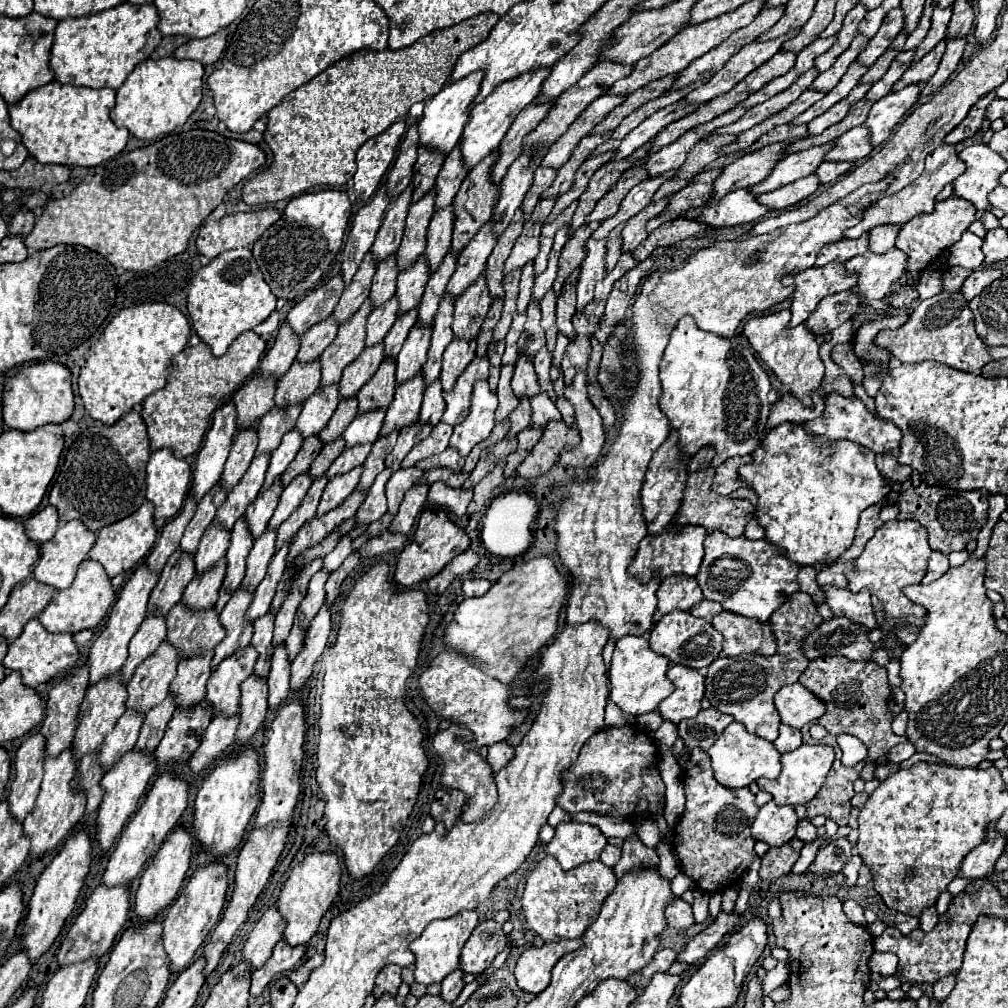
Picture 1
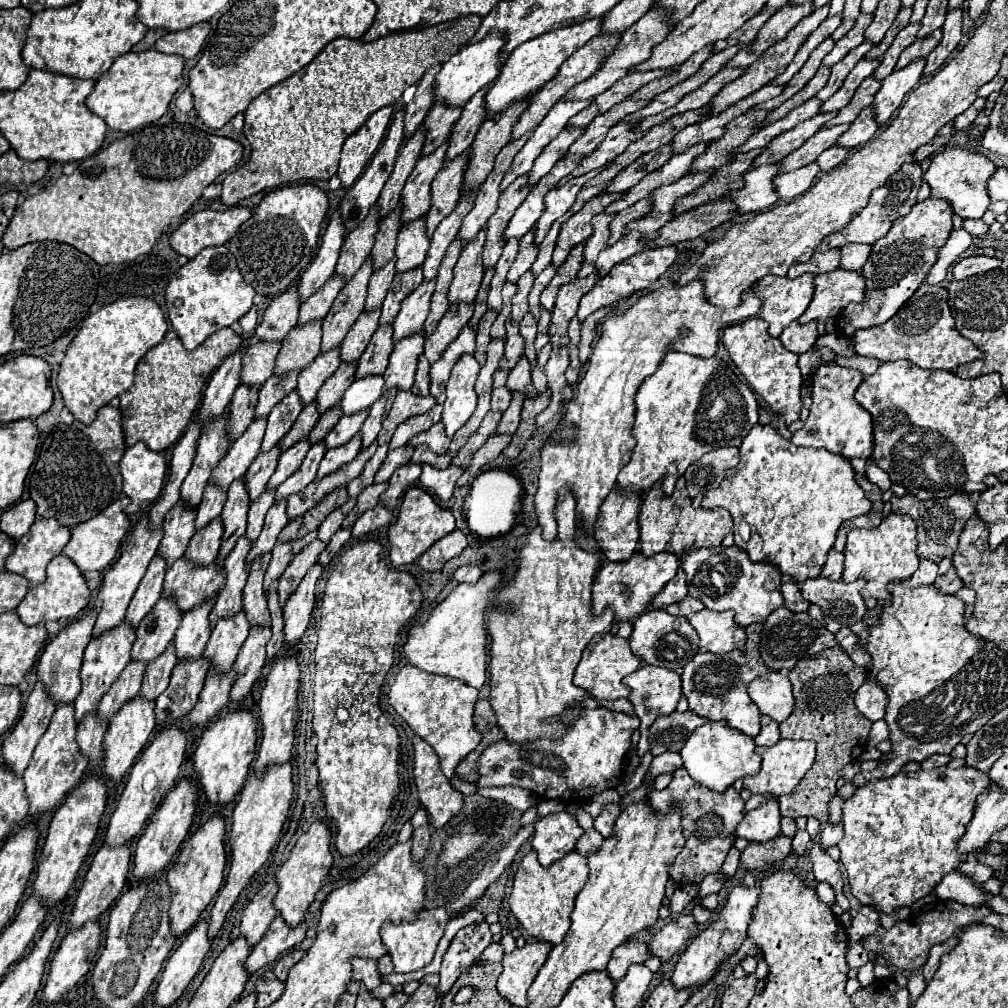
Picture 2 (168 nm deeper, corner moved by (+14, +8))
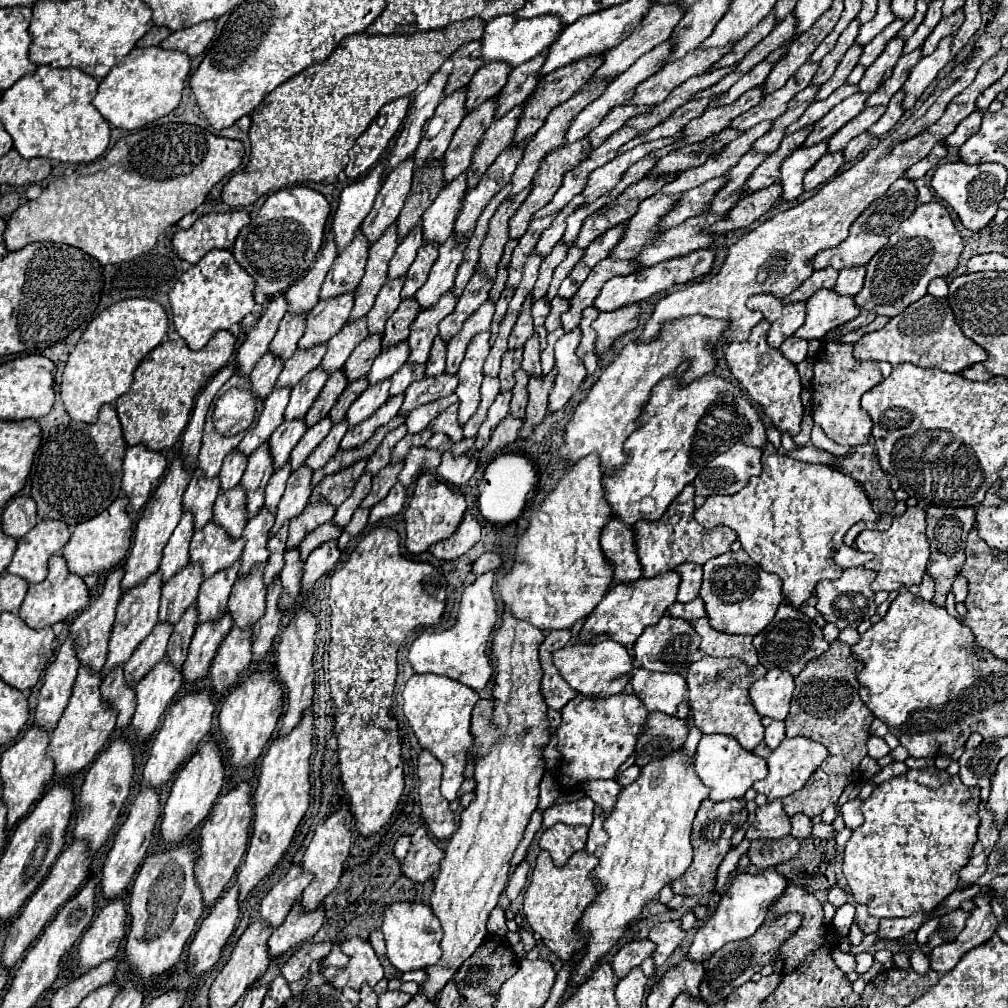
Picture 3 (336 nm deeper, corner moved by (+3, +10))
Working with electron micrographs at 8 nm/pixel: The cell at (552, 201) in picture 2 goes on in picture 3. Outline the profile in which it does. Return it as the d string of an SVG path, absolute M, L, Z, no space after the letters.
M678 133L676 137L642 143L642 145L638 145L638 147L626 151L626 153L620 153L614 161L610 161L608 165L596 169L596 171L590 175L588 185L586 185L586 189L584 189L586 201L596 201L598 197L610 193L610 191L618 185L618 181L622 179L622 175L626 173L626 169L628 169L630 165L634 165L636 161L644 159L648 153L652 153L652 151L656 151L656 149L662 149L662 147L666 147L666 145L672 145L672 143L680 141L680 139L684 139L684 137L680 137L680 133Z

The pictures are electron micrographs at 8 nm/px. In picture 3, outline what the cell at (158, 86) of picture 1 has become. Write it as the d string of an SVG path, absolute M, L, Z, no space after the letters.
M136 47L100 81L98 93L94 97L94 107L110 125L118 129L140 129L178 107L188 75L190 57L186 53L166 51L162 47Z

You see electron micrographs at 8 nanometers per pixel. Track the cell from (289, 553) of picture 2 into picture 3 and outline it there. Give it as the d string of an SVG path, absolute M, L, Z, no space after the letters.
M316 501L316 503L308 503L306 509L290 521L288 527L288 549L296 547L302 537L306 537L312 529L316 529L316 525L322 525L324 521L330 521L334 517L334 507L328 501Z

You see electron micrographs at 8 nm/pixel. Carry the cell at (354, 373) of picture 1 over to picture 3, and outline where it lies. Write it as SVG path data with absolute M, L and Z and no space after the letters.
M404 275L398 279L388 279L384 283L384 287L380 289L380 293L376 295L376 303L370 309L370 313L366 315L368 319L368 331L370 333L384 333L384 325L388 321L388 317L396 311L396 307L400 305L400 291L404 285Z

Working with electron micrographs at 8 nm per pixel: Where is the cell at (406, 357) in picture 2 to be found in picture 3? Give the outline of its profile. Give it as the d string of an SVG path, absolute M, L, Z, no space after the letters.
M452 291L444 293L440 297L440 301L430 307L430 309L422 309L422 313L414 319L414 323L410 325L410 357L408 361L414 365L426 363L428 355L430 355L430 347L434 337L438 335L438 323L440 319L444 319L448 313L454 311L456 307L456 297L452 297Z

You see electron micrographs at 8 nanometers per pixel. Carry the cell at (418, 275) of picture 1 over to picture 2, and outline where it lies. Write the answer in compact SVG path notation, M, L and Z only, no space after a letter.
M417 219L405 225L399 231L397 247L395 247L395 271L405 273L417 269L429 249L429 239L425 237L425 219Z

